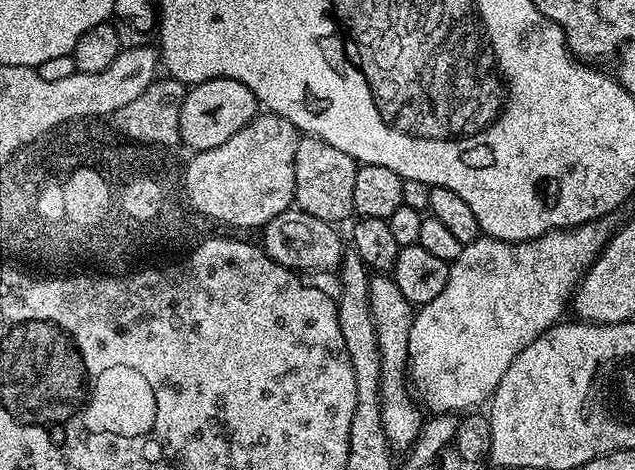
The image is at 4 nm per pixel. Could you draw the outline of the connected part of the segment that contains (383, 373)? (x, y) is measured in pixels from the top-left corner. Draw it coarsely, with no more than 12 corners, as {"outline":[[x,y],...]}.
{"outline":[[388,274],[369,279],[382,430],[407,450],[422,408],[406,383],[414,306]]}

